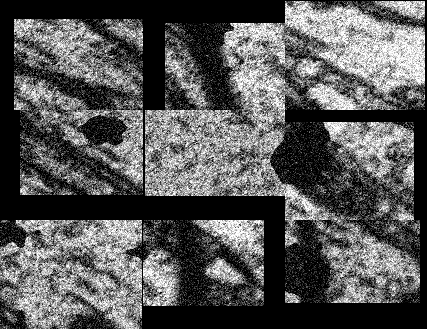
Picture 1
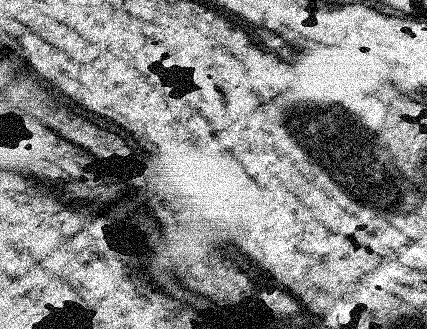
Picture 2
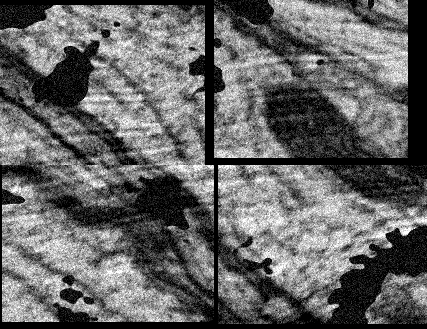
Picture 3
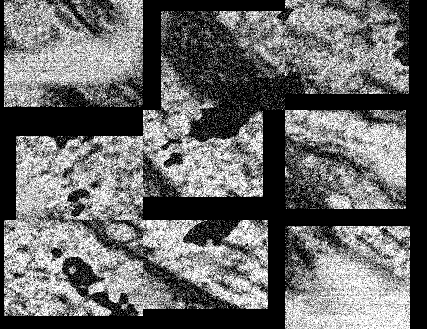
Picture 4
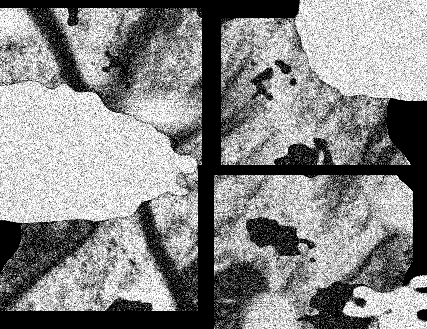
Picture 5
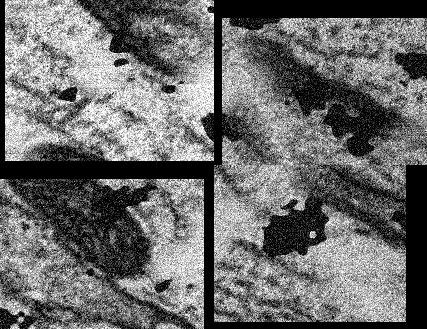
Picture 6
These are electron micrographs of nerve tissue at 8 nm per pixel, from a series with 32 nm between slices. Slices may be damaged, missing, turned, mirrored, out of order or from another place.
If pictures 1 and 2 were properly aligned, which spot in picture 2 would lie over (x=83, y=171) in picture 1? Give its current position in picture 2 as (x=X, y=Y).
(x=40, y=96)

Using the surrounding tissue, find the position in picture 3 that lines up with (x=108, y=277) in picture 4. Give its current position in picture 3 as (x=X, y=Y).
(x=237, y=65)

